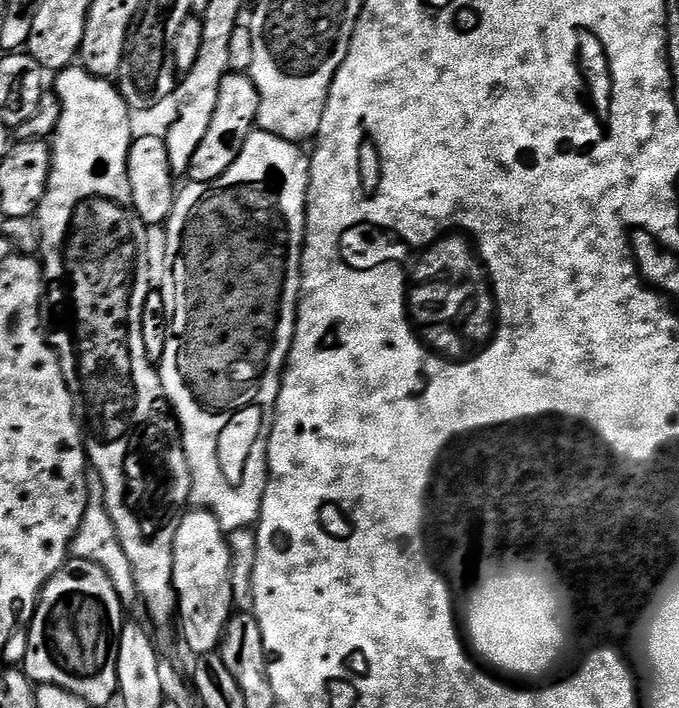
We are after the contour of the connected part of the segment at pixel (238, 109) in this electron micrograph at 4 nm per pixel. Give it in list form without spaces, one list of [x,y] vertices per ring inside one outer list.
[[[229,71],[222,78],[218,90],[218,106],[214,106],[214,118],[210,118],[210,130],[206,130],[206,138],[202,138],[198,150],[194,150],[194,158],[190,158],[186,176],[191,183],[209,184],[222,178],[222,174],[234,166],[238,154],[242,154],[242,146],[246,146],[246,138],[257,127],[259,105],[260,95],[251,75]]]

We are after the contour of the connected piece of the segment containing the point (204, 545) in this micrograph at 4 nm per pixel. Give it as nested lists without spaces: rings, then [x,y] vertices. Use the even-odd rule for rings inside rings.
[[[188,510],[180,519],[178,534],[174,538],[174,574],[172,584],[176,588],[178,609],[178,632],[184,635],[188,648],[199,654],[212,654],[224,639],[224,628],[234,615],[232,602],[232,555],[228,549],[226,529],[220,525],[213,512]]]

